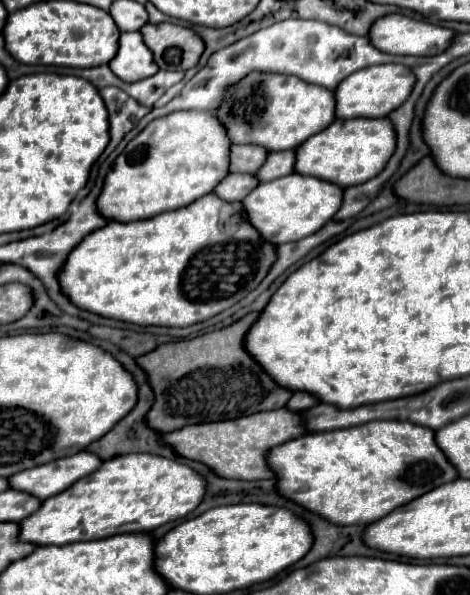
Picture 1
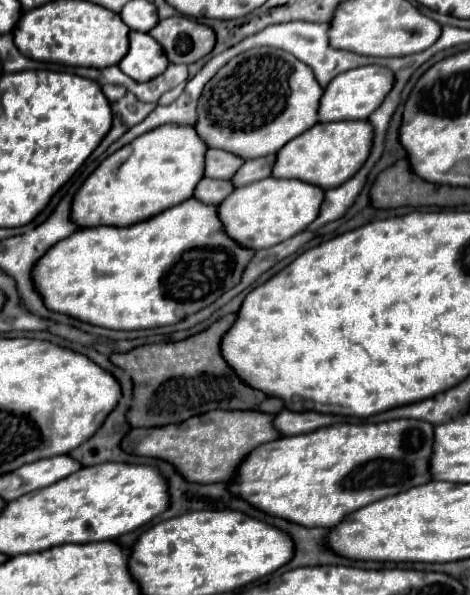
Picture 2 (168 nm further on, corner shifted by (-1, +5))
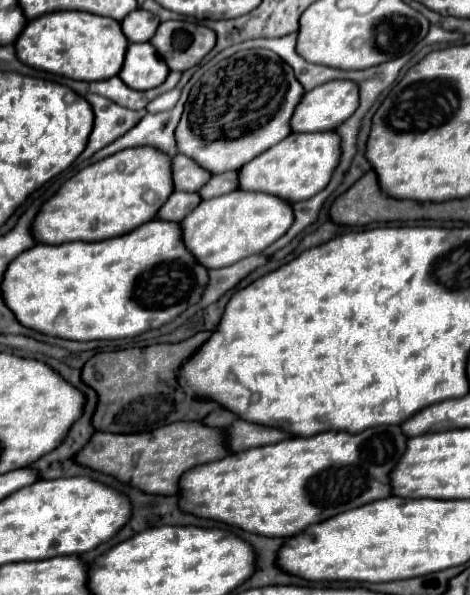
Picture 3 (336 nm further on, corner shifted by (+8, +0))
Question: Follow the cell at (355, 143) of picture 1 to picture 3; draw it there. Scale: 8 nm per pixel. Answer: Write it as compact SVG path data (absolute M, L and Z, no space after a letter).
M313 132L313 134L289 134L279 144L271 146L259 158L253 158L239 170L239 188L251 192L269 192L275 196L283 196L287 202L295 204L319 194L327 182L331 180L333 172L339 166L341 158L341 144L339 134L331 132Z

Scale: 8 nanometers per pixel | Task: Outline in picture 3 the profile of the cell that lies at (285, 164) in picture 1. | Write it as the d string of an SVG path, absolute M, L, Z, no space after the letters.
M229 170L227 174L213 176L207 182L207 186L203 186L203 190L199 194L203 194L203 200L209 200L209 198L215 198L215 196L229 194L237 188L239 188L239 170Z

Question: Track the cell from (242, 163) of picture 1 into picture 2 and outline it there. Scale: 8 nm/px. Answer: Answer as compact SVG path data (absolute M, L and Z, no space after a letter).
M208 149L206 151L206 161L204 161L204 177L216 177L216 179L224 179L224 177L232 177L240 165L244 161L240 161L240 157L228 153L228 151L220 151L220 149Z

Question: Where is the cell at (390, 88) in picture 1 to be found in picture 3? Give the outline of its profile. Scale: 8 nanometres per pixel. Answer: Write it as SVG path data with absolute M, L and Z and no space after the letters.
M331 80L305 92L293 118L293 132L335 130L359 108L359 86L351 80Z

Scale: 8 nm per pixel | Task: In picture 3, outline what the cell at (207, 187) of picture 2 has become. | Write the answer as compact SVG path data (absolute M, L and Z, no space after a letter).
M173 192L171 198L159 210L157 218L171 218L173 222L181 222L199 204L201 196L197 192Z

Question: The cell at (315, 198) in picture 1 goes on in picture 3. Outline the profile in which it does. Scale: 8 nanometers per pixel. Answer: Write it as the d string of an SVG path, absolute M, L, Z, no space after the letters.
M235 190L231 194L203 200L203 206L197 206L183 220L183 238L187 238L191 252L203 262L203 266L213 270L263 252L279 240L293 222L293 206L287 200L263 192Z

